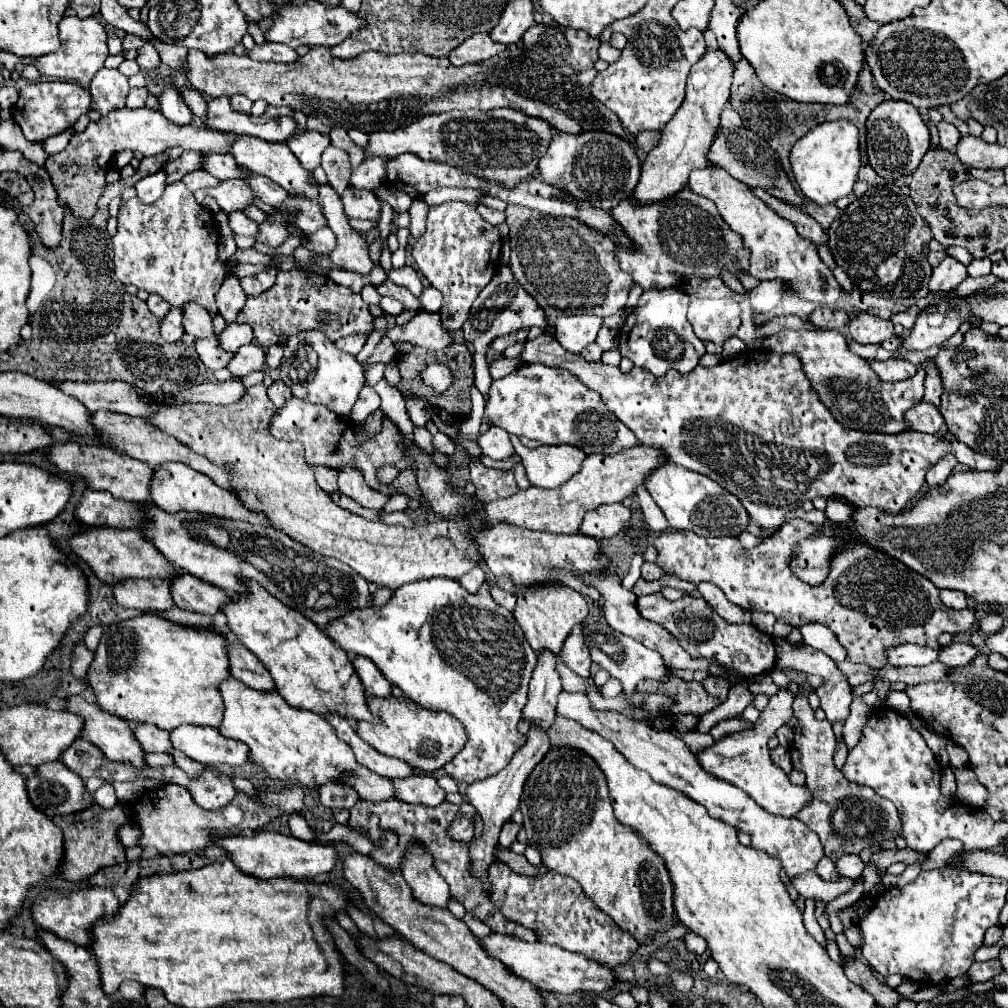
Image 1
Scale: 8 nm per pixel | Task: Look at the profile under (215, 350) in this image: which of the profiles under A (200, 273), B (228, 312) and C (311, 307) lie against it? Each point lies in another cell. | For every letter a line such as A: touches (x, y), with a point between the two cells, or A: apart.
A: apart
B: apart
C: apart

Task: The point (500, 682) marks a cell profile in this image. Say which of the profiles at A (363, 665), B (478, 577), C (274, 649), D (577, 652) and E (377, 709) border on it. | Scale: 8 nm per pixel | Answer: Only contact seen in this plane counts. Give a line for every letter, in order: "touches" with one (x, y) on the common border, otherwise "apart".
A: touches (377, 667)
B: touches (467, 589)
C: touches (329, 636)
D: apart
E: touches (449, 715)

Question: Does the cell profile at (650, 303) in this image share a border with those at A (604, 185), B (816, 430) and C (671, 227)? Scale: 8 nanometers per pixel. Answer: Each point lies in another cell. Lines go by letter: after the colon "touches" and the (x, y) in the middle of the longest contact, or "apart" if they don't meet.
A: apart
B: touches (666, 371)
C: touches (660, 288)

